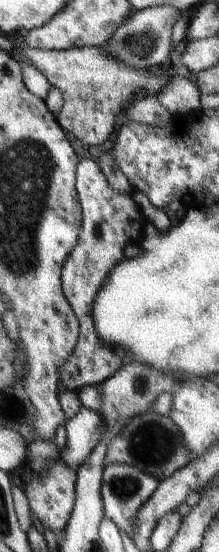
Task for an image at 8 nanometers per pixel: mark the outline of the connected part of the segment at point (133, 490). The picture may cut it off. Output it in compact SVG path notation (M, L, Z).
M112 464L105 467L102 473L103 483L101 489L105 516L111 519L119 530L121 529L121 531L125 531L129 535L134 526L137 513L153 496L153 493L156 493L161 480L126 464Z

